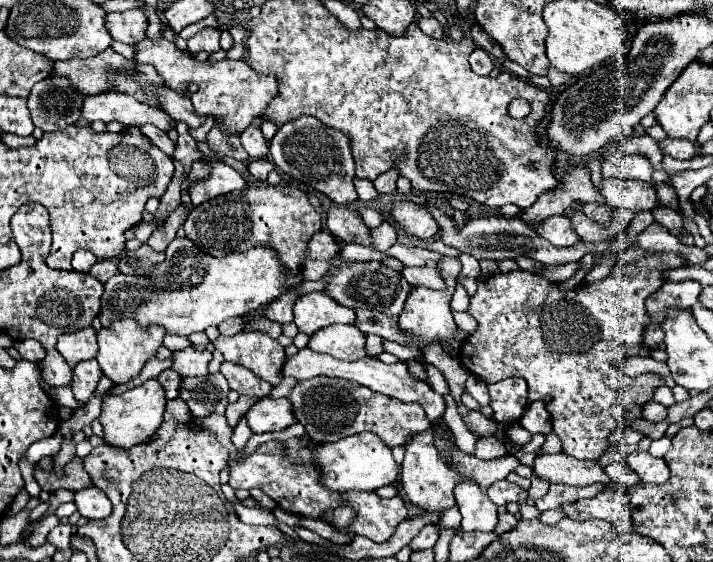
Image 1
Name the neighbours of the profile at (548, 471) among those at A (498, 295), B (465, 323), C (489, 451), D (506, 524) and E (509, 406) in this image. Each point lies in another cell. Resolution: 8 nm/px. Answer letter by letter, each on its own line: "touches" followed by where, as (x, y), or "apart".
A: touches (577, 457)
B: apart
C: apart
D: apart
E: apart

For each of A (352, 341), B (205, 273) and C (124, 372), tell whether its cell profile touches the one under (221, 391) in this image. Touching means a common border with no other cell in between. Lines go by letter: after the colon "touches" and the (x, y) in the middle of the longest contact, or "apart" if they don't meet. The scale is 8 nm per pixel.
A: apart
B: apart
C: apart

